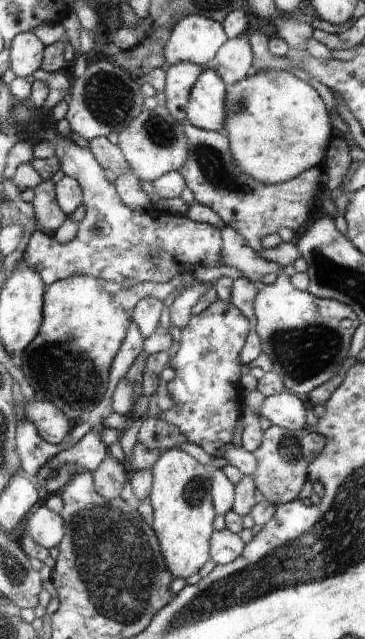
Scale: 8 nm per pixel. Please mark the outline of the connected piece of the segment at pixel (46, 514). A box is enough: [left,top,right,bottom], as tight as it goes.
[26,503,65,550]

